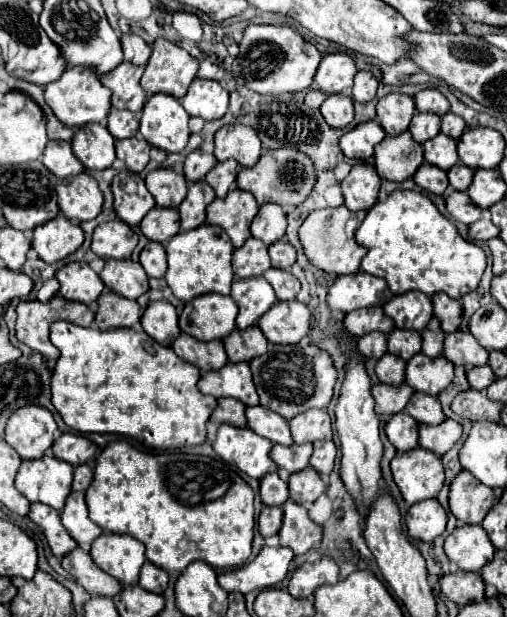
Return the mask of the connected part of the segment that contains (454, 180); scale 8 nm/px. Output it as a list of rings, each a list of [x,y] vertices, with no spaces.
[[[456,164],[448,170],[448,180],[454,190],[468,190],[472,176],[474,176],[474,170],[468,170],[468,166],[464,164]]]

